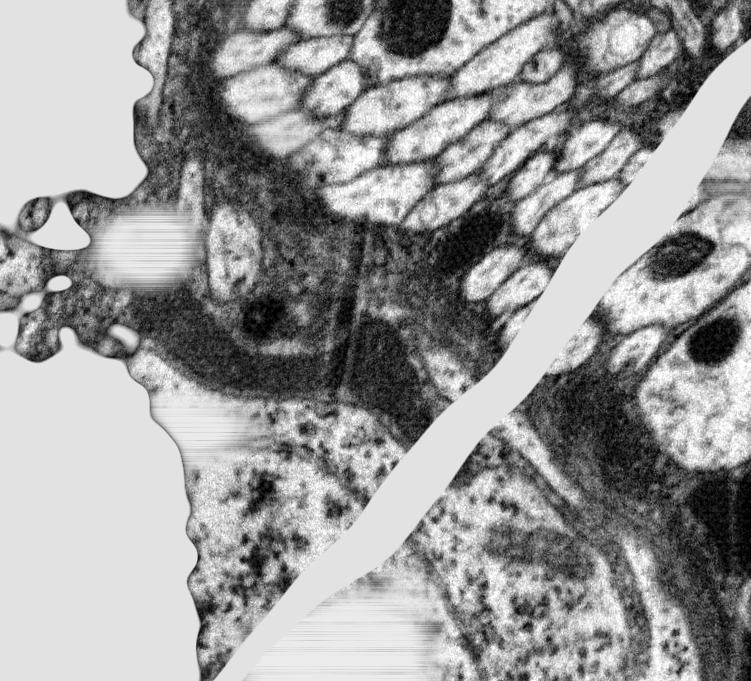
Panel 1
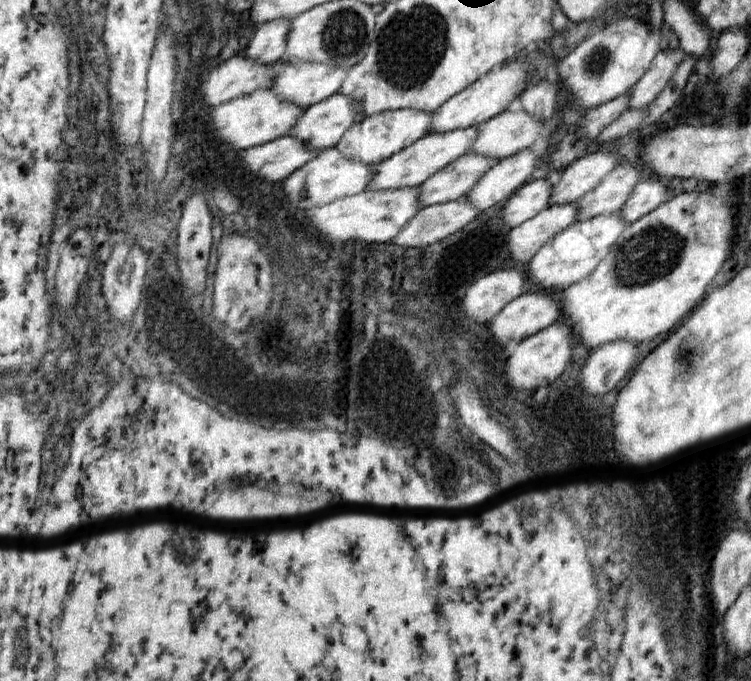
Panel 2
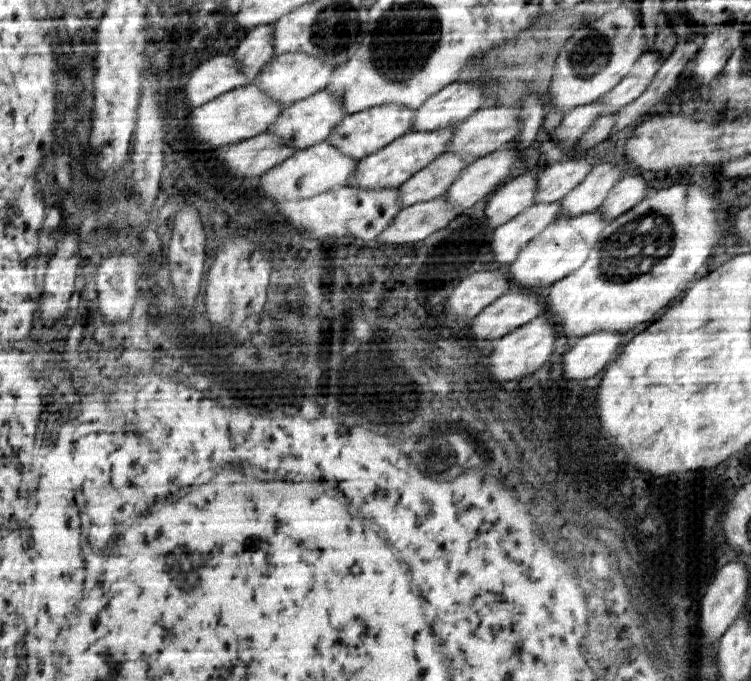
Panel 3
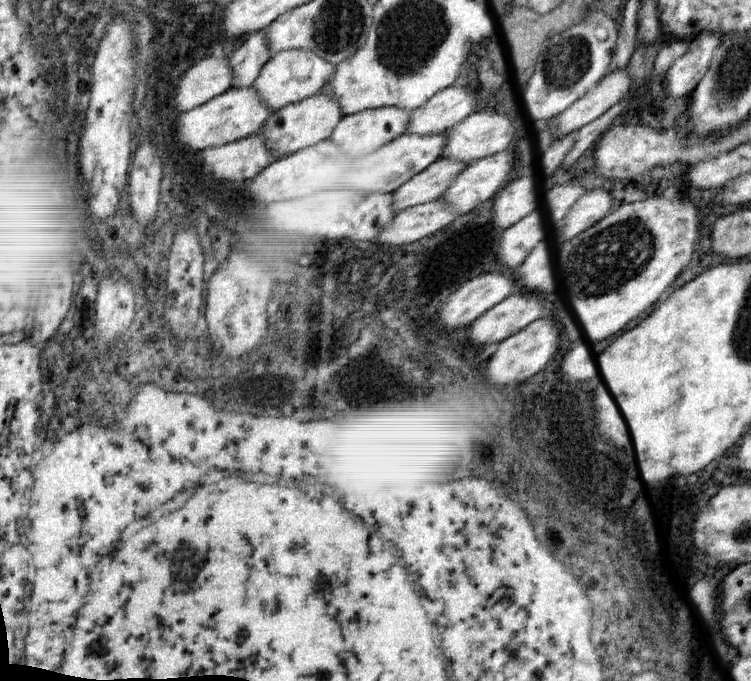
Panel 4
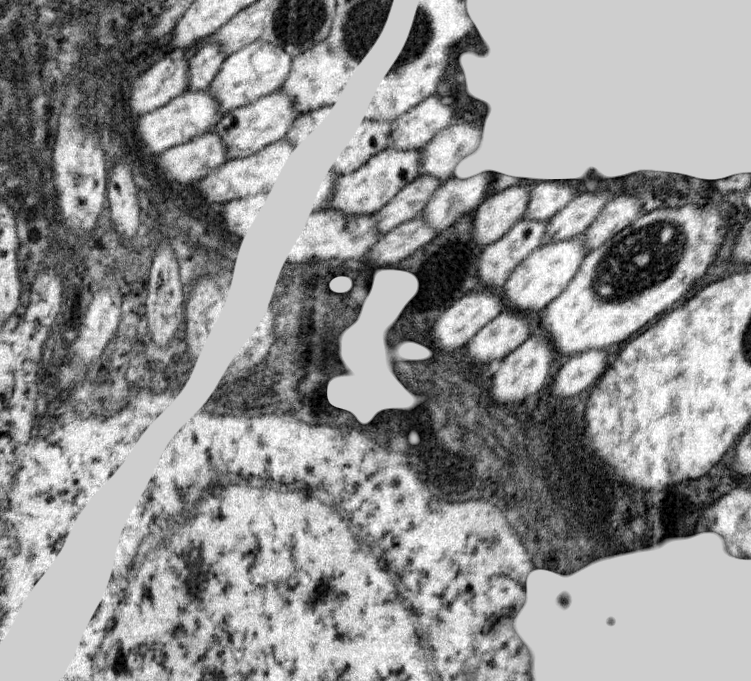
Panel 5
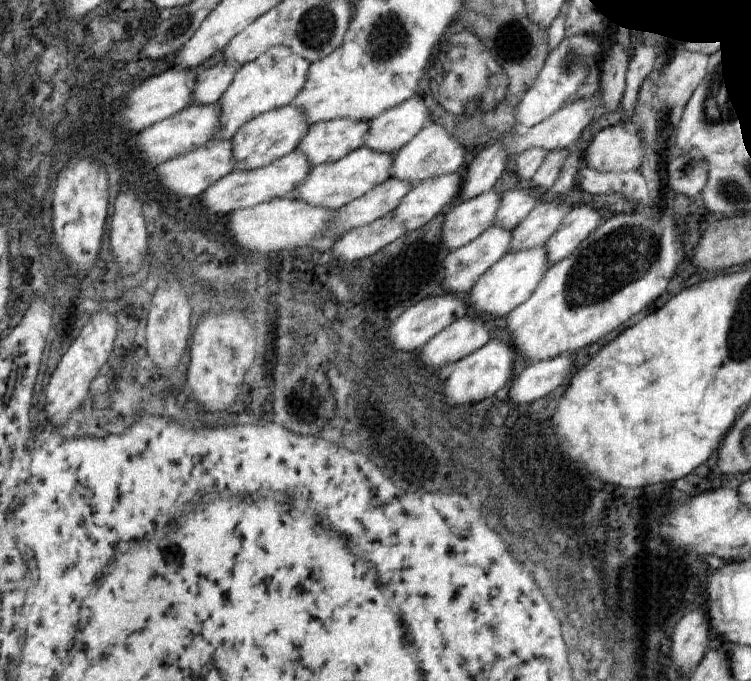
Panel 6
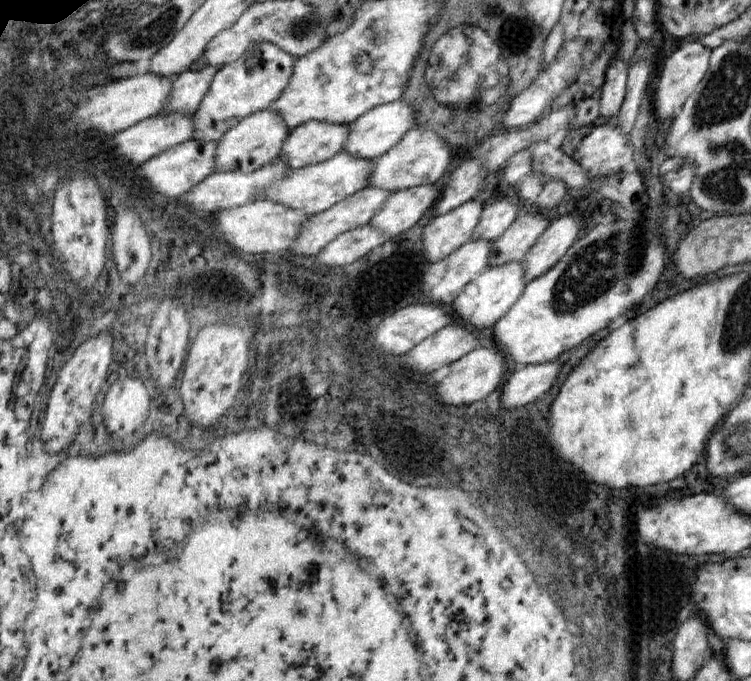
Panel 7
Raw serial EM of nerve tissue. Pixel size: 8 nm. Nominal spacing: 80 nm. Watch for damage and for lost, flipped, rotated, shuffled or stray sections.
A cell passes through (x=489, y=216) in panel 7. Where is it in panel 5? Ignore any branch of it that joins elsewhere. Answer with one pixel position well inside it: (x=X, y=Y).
(x=548, y=198)

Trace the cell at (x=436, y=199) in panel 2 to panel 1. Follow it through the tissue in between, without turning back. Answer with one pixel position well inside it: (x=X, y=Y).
(x=467, y=157)

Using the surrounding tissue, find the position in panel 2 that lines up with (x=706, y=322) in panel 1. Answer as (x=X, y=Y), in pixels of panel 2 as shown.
(x=687, y=332)

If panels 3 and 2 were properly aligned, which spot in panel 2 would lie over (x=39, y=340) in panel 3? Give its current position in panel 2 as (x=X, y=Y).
(x=42, y=360)

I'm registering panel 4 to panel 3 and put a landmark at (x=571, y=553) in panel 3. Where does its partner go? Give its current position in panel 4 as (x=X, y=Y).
(x=585, y=549)

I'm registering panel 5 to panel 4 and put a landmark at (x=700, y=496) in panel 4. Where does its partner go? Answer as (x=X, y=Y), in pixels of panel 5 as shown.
(x=716, y=499)

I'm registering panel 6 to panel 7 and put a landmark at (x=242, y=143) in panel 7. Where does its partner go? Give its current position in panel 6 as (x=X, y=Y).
(x=247, y=145)

